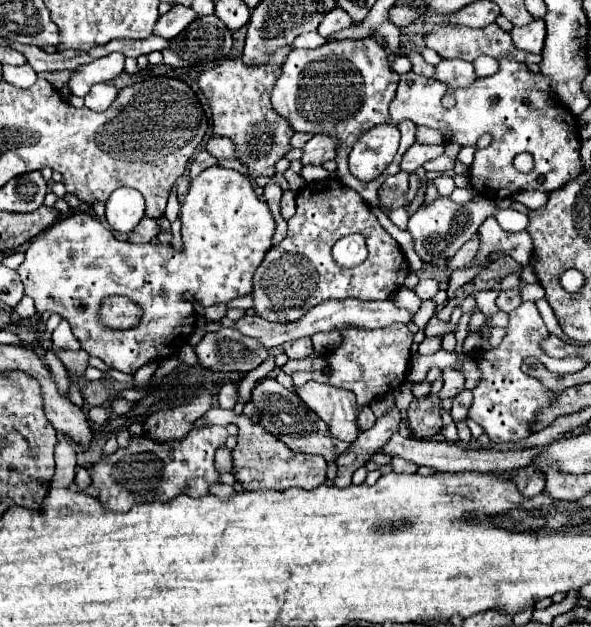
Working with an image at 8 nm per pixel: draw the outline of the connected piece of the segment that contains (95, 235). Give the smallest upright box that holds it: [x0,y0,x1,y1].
[18,165,276,375]

